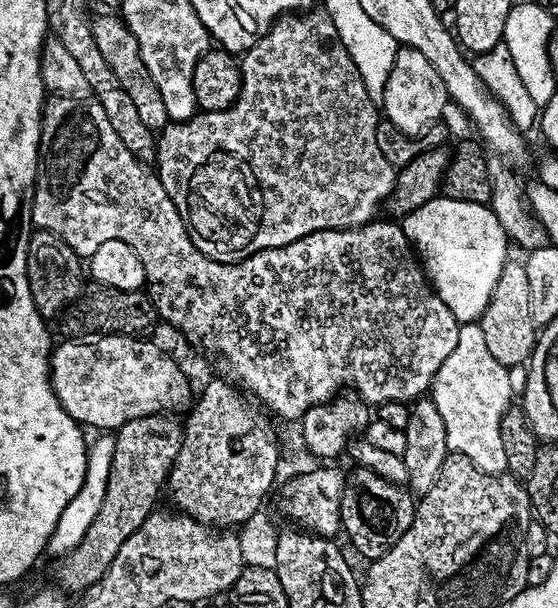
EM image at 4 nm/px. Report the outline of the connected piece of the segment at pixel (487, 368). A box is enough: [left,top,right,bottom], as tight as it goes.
[430,323,513,474]

